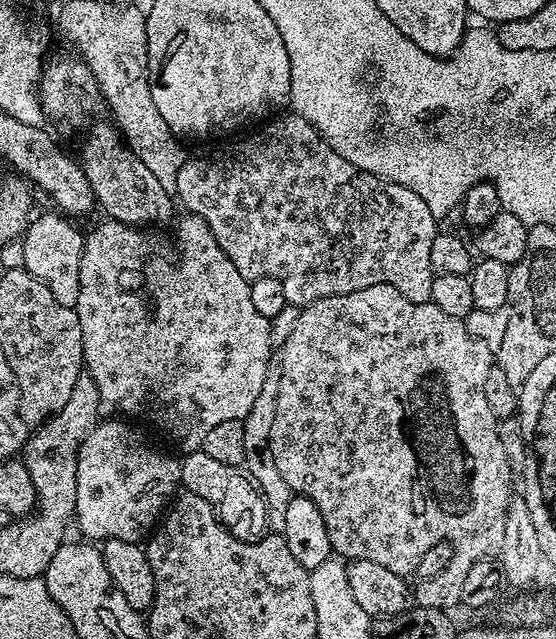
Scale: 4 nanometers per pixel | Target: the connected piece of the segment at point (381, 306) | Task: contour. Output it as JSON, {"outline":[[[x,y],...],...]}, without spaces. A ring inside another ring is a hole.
{"outline":[[[375,285],[341,297],[327,297],[299,310],[290,335],[278,349],[278,407],[274,411],[274,428],[270,430],[270,451],[282,479],[293,494],[308,497],[322,511],[326,535],[330,535],[333,554],[357,561],[368,559],[407,578],[419,570],[426,551],[435,545],[453,543],[460,551],[484,553],[485,558],[497,556],[504,542],[506,511],[514,496],[514,474],[506,459],[502,439],[498,435],[497,419],[486,403],[486,371],[493,367],[492,352],[472,337],[459,317],[446,315],[434,304],[416,305],[394,287]]]}

